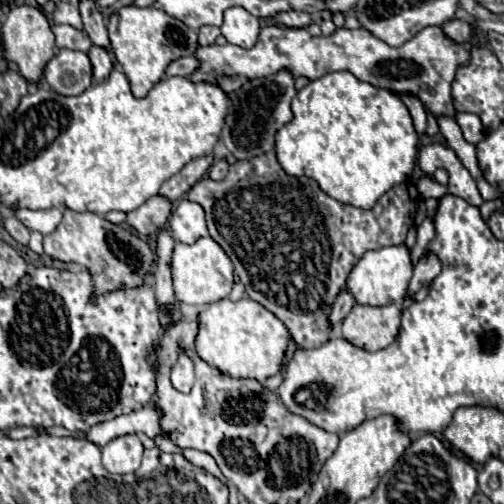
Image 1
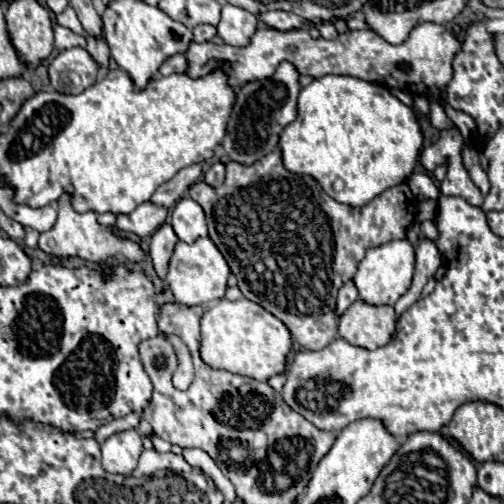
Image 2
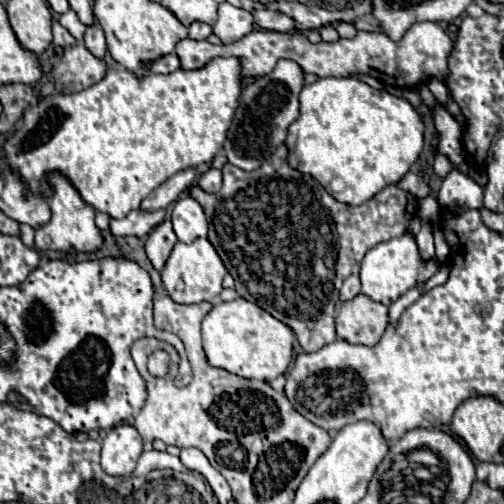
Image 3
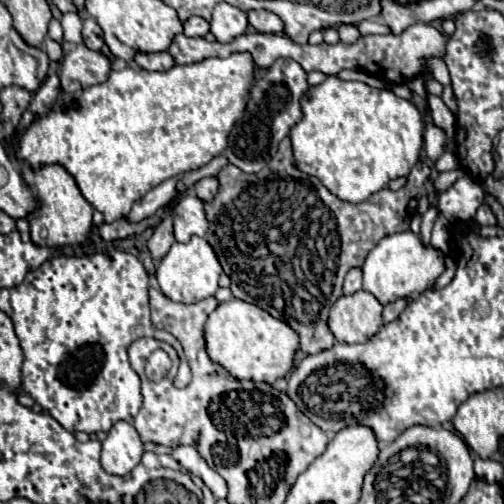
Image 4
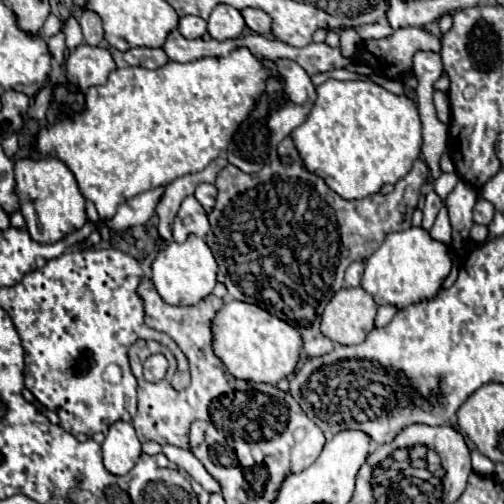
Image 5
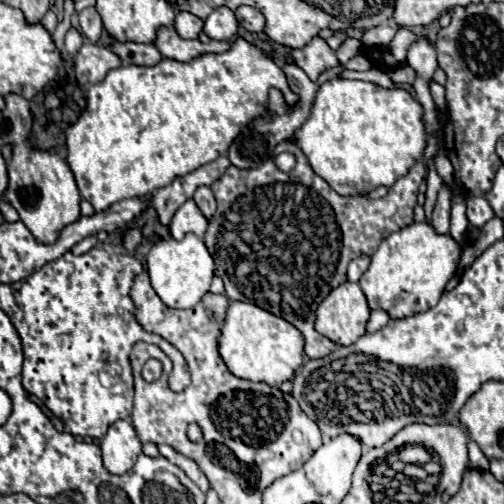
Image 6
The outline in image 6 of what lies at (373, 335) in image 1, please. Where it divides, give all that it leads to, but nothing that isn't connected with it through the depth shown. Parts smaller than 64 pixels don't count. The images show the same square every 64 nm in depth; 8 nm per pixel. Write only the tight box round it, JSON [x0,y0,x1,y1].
[316,282,370,346]

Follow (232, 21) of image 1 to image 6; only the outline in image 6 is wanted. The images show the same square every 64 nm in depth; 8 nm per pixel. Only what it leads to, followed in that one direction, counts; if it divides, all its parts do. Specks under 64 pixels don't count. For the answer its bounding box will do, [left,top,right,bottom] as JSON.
[204,8,238,40]

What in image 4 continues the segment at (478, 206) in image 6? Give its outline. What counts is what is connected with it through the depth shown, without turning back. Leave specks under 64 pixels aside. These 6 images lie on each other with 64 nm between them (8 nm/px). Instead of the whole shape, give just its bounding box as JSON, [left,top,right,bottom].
[476,204,496,226]

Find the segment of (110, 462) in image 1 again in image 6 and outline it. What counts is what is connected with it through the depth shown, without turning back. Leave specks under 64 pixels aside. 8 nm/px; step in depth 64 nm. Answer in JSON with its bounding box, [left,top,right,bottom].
[100,420,142,474]

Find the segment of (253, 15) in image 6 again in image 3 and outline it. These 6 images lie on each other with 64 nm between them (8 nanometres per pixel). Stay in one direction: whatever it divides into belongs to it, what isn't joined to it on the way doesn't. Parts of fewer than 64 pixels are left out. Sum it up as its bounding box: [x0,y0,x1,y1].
[254,10,296,32]

